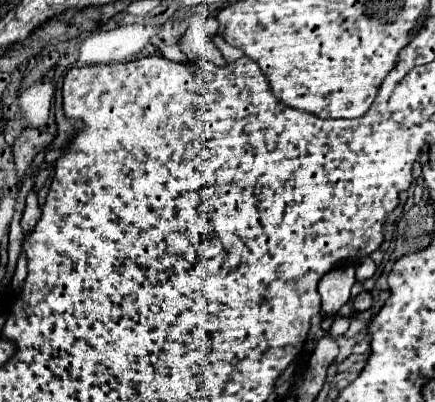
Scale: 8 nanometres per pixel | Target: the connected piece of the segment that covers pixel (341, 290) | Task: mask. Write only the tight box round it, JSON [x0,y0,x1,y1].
[318,266,356,316]

